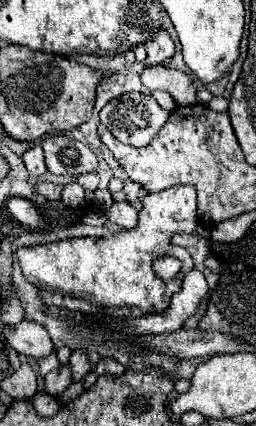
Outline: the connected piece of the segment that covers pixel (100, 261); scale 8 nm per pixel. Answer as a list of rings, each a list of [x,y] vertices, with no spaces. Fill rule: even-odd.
[[[189,184],[179,186],[179,190],[169,188],[149,193],[142,200],[137,228],[123,229],[111,238],[69,238],[53,244],[23,246],[17,250],[19,266],[23,276],[39,290],[63,292],[105,308],[129,306],[143,314],[161,314],[169,308],[171,296],[181,290],[185,274],[193,270],[193,258],[187,250],[173,246],[171,236],[197,228],[195,202],[195,188]],[[161,256],[173,256],[183,264],[171,282],[165,282],[153,272],[153,262]]]

